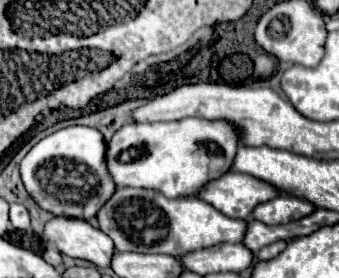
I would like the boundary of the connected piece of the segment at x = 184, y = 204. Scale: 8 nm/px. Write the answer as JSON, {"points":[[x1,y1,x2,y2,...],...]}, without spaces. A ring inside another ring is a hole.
{"points":[[117,188,113,196,99,208,97,212,99,230,111,236,117,252,139,252,139,254,167,254,167,256,183,256,185,252,209,248,223,242,241,242,245,236,245,220,233,220,211,204,197,196,179,196,179,198,165,198,161,192,155,190,141,190,141,188]]}

